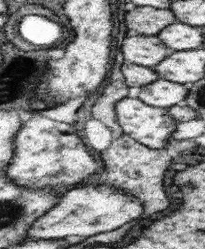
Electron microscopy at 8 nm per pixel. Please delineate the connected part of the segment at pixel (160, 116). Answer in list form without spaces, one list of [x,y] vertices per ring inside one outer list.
[[[124,97],[115,104],[117,121],[122,130],[140,144],[164,149],[176,122],[165,108],[144,104],[140,99]]]

